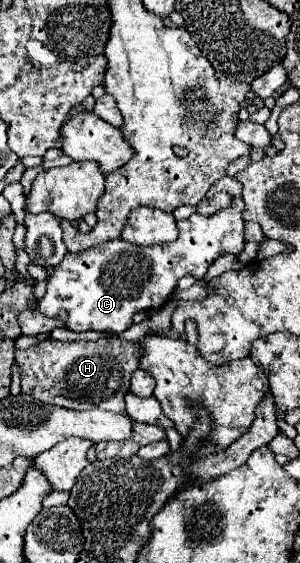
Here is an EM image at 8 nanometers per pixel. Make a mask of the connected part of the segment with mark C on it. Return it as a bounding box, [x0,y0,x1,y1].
[38,196,244,332]

